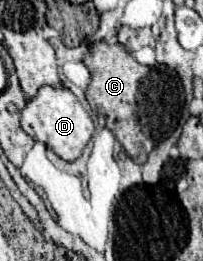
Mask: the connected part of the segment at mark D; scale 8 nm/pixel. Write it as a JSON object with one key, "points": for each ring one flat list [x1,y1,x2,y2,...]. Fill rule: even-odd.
{"points":[[47,85,41,87,37,97,25,105,21,113,21,127,35,141,41,141,43,145,53,149,63,161,79,159,79,155,83,153,83,149,95,133,95,125,89,113,83,109,83,105,77,101,77,97,65,87,53,89]]}

